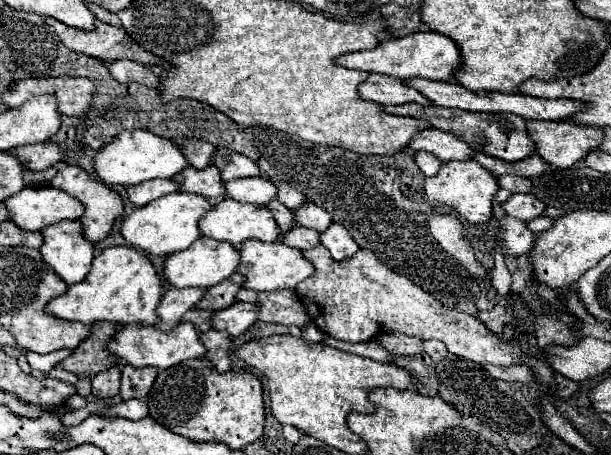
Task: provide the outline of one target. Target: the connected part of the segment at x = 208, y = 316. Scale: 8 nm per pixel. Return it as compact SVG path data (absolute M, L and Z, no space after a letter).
M192 309L192 311L188 311L188 313L184 315L182 321L190 321L190 323L194 323L194 325L204 333L204 331L210 331L210 329L212 329L212 315L214 315L214 311Z

